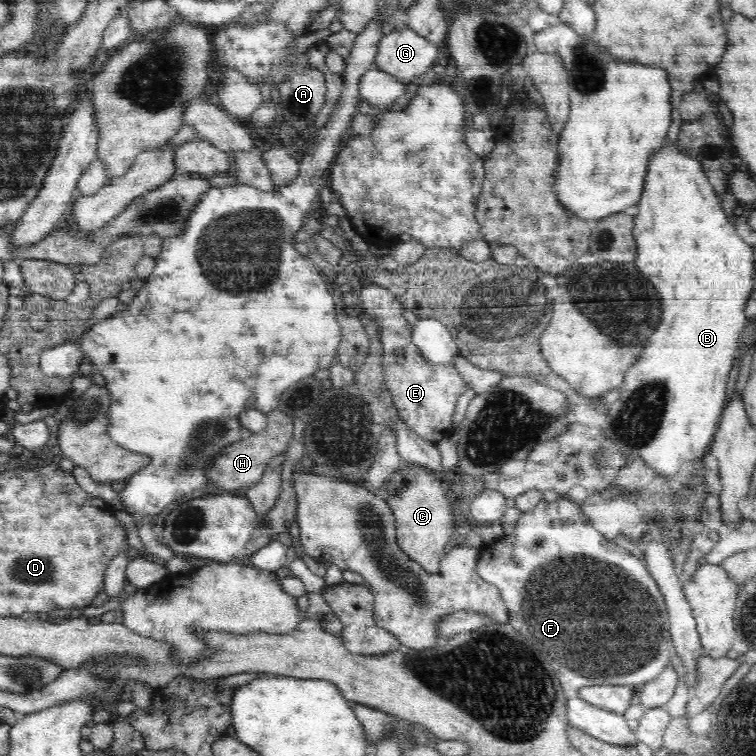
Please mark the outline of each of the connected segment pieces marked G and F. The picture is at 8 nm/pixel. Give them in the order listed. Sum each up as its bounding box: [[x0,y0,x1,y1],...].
[[374,25,440,83],[475,498,673,690]]

